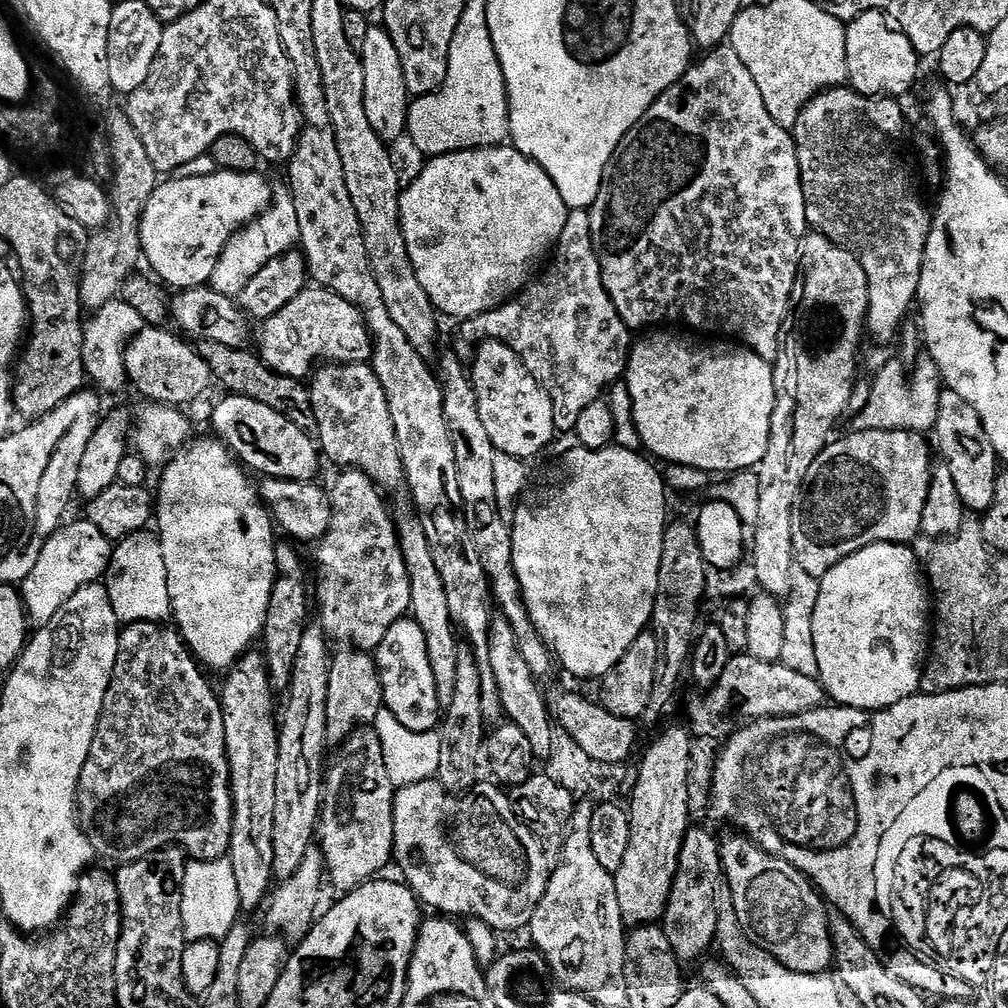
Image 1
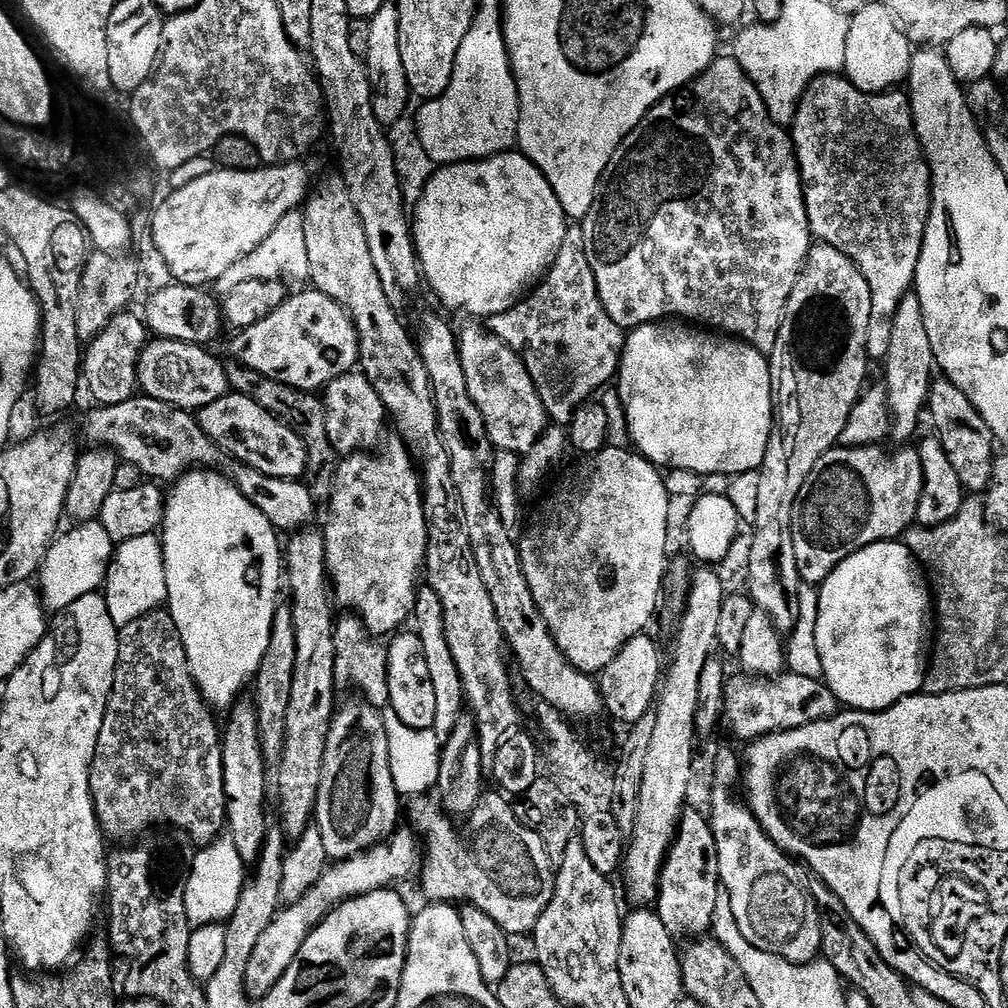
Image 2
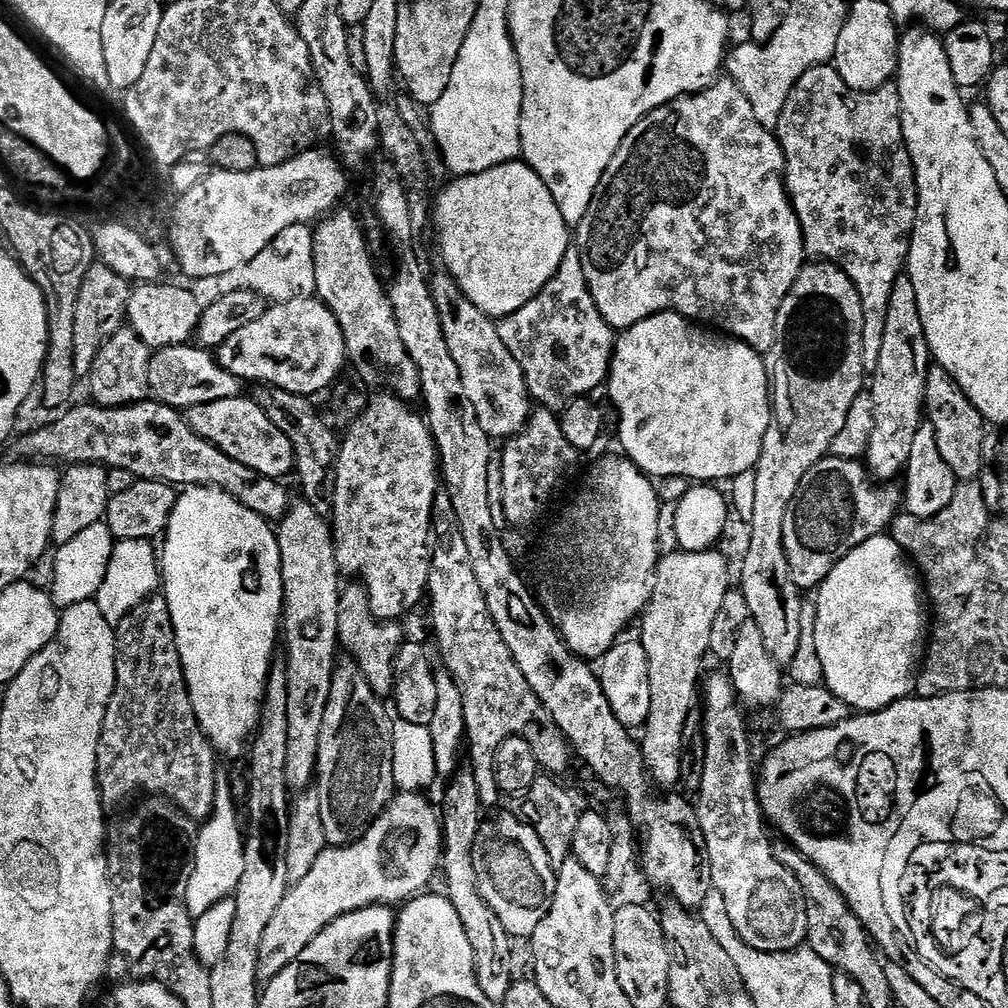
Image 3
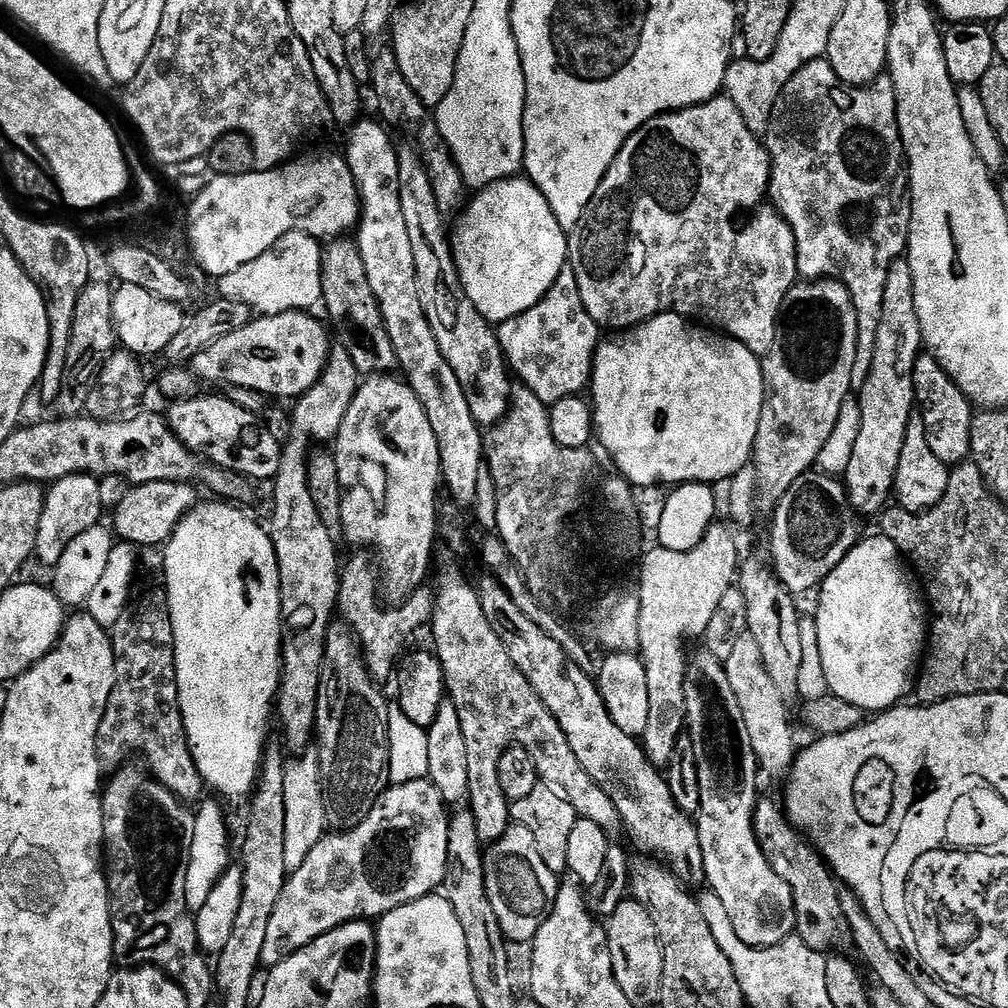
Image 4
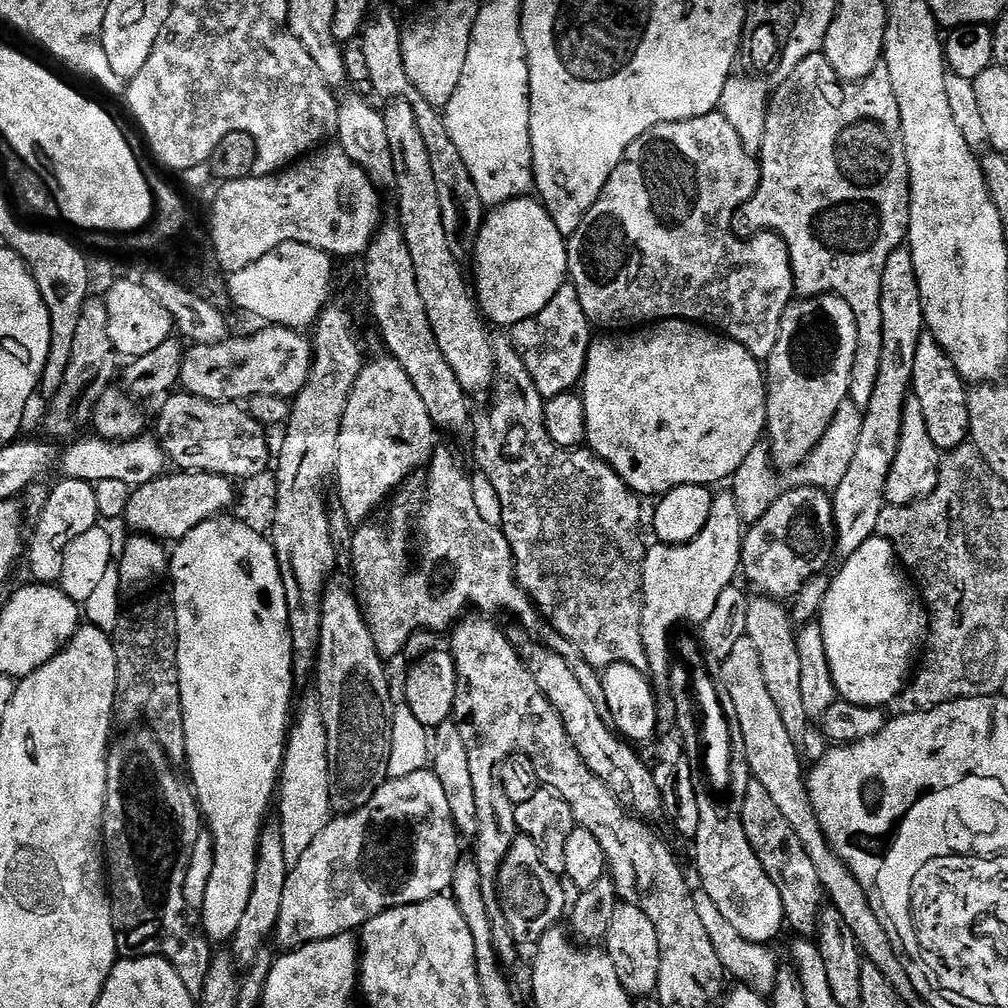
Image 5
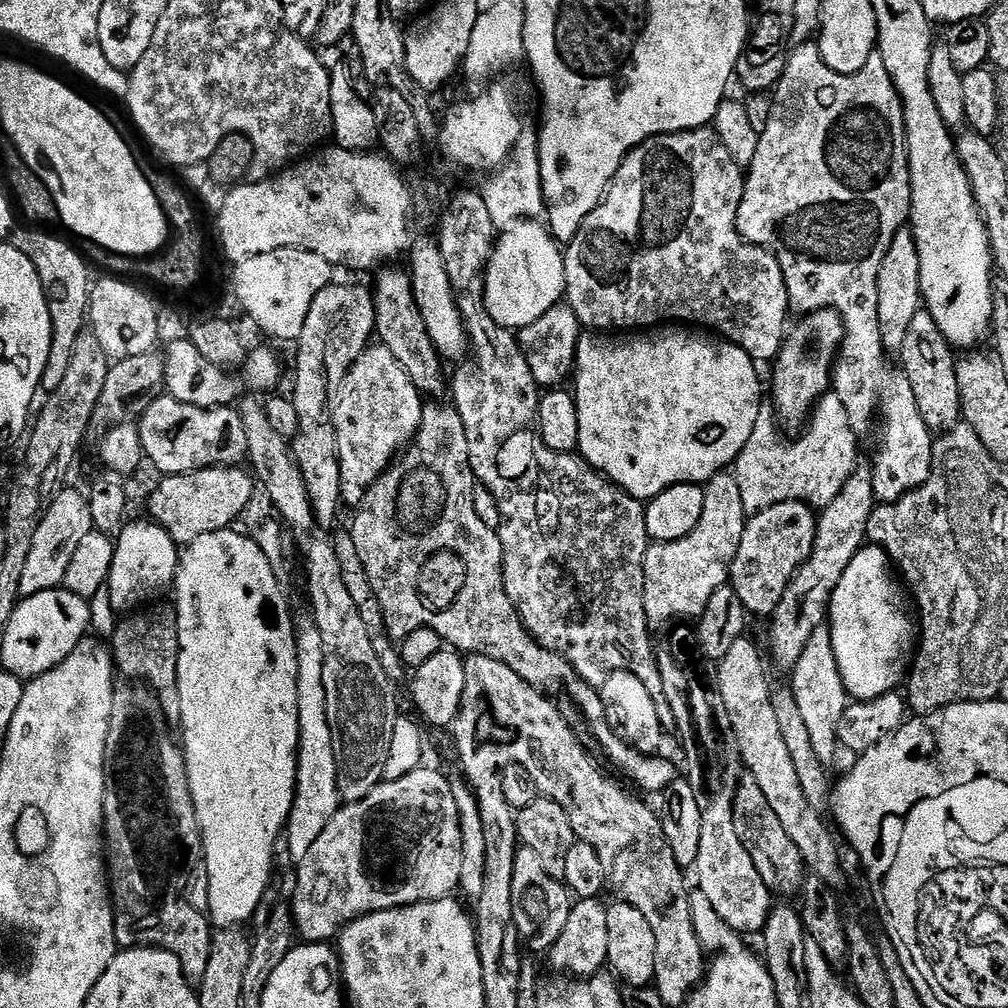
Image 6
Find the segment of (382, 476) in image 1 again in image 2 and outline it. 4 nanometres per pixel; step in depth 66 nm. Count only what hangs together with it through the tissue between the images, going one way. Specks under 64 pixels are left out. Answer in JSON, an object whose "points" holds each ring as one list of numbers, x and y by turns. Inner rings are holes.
{"points":[[353,370,334,378,328,383,328,387,323,389,322,399,326,410,326,434,330,434,330,443,341,457,375,449,385,439,386,409,378,390,374,390,363,372]]}

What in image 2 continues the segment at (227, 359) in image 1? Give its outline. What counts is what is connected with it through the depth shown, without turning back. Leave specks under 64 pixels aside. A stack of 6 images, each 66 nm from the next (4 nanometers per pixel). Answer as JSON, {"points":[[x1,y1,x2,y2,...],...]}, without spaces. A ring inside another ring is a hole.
{"points":[[232,362,226,369,229,389,235,395,258,402,258,406,262,406,267,412,273,412,281,422,290,425,294,434,298,434,298,438,302,438,306,446,306,471,303,479,317,502,331,501,332,488,336,485,336,471,340,469,342,457,330,443,330,434,326,434,326,410,323,399,319,395,303,392,294,386,286,386,274,378,266,378,266,374,258,374,258,370,252,370,244,364]]}

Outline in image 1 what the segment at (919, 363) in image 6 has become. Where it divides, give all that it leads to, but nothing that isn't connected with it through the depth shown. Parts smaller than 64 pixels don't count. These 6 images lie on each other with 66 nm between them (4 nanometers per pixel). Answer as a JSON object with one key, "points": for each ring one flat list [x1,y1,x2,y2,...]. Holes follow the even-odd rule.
{"points":[[944,390,941,394,941,401,938,405,938,418,937,424,934,429,934,436,936,436,936,444,935,447,938,449,940,447,940,452,942,455,943,463,948,464,950,466,950,474,954,477,954,483,956,485,956,489,958,490,958,495,962,497,962,502,964,503,965,509,969,513,977,512,977,514,983,514,988,511,988,507,994,502,994,490,996,489,996,477,998,475,998,467,996,468,996,464,998,465,998,457,996,455,996,451,994,450,994,446,990,442,990,437,986,435,986,426,982,426,982,418,978,418,978,410,974,410,974,406,970,406,970,402,966,402,966,398,962,398,959,394,954,394,953,392,949,392]]}

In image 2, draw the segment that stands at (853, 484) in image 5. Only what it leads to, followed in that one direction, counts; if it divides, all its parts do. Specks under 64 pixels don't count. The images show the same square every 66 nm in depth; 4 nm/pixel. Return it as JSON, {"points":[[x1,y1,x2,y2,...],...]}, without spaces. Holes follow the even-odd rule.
{"points":[[915,291,908,292,900,300,896,302,896,312,892,317,890,317,890,324,892,324,892,329,888,332,888,361,884,364,884,379,882,379,882,384,888,389,888,406,891,412,891,439,900,440,896,442,908,442,912,435,916,432,916,427,920,424,920,412,922,416,922,409,928,403,928,390,932,386,932,381,934,379,934,361,932,359,932,347,930,346,930,334,926,334,926,322,922,318,922,306,920,305,920,300,916,296]]}

